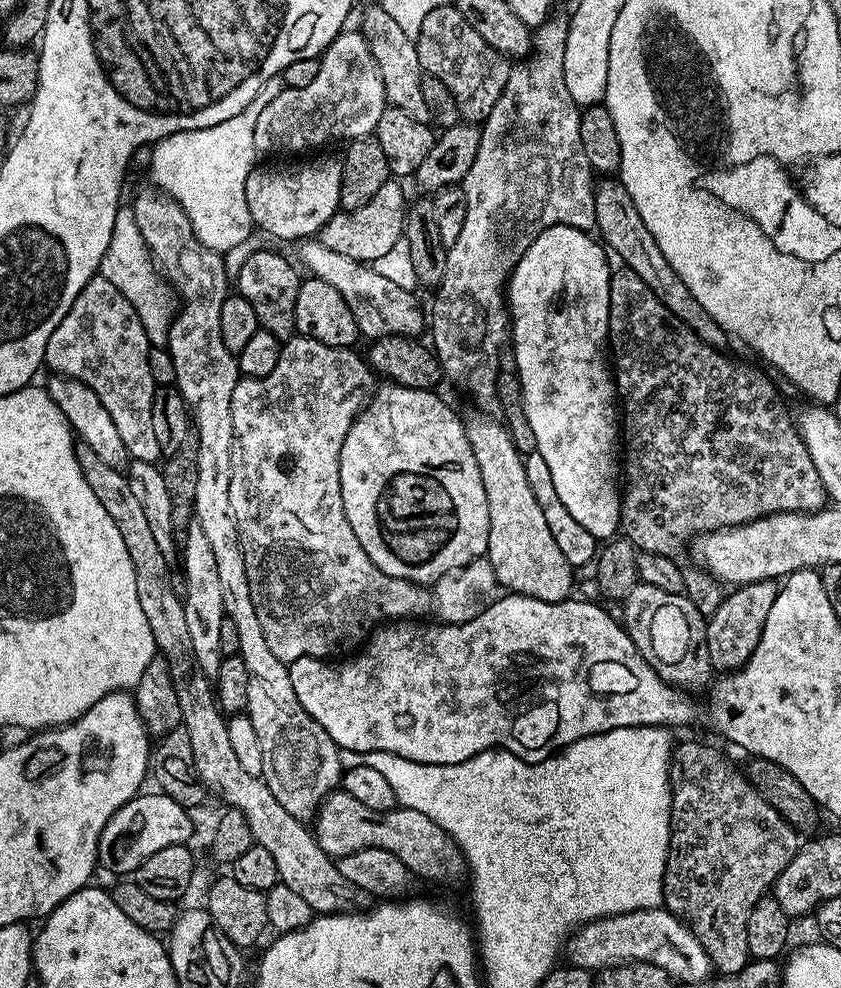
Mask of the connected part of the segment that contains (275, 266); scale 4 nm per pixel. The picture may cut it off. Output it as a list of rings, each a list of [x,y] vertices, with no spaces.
[[[261,250],[250,254],[250,258],[246,258],[242,270],[234,278],[235,291],[242,298],[246,298],[250,306],[254,306],[254,314],[258,314],[260,327],[274,334],[281,342],[289,340],[296,332],[294,306],[298,302],[298,290],[302,283],[302,276],[297,265],[293,264],[276,252]]]

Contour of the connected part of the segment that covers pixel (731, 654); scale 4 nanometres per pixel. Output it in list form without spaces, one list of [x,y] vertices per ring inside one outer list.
[[[759,580],[753,584],[733,587],[723,597],[719,606],[707,617],[706,646],[710,650],[710,662],[717,673],[727,674],[741,668],[754,654],[758,638],[762,638],[762,626],[766,626],[766,614],[774,606],[778,591],[776,580]]]

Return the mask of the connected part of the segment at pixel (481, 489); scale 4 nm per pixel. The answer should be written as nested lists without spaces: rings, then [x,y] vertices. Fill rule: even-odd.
[[[384,382],[384,385],[377,387],[373,391],[372,399],[364,405],[360,415],[356,421],[350,426],[350,434],[346,434],[346,442],[342,442],[342,454],[340,455],[340,489],[342,490],[342,506],[346,510],[346,522],[350,522],[350,530],[354,530],[354,538],[358,538],[358,542],[362,546],[362,550],[366,550],[366,554],[370,558],[370,562],[374,562],[374,566],[378,566],[378,570],[382,570],[386,574],[390,574],[394,578],[402,578],[408,580],[411,584],[422,584],[425,586],[435,585],[438,578],[442,578],[450,570],[458,570],[462,566],[466,566],[471,560],[481,559],[487,553],[488,539],[490,538],[490,506],[486,506],[486,486],[482,486],[482,474],[478,474],[478,462],[474,459],[474,450],[470,446],[470,438],[466,438],[466,430],[464,429],[464,420],[459,416],[446,401],[440,396],[435,396],[435,391],[426,388],[407,388],[401,384]]]

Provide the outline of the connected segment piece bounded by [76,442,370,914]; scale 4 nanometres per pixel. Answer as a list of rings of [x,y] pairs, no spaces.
[[[82,442],[76,444],[76,457],[86,482],[90,482],[90,490],[94,490],[106,514],[114,518],[114,526],[118,526],[118,534],[122,534],[122,542],[126,542],[126,554],[130,554],[130,562],[134,566],[138,602],[142,605],[142,614],[146,614],[146,622],[150,622],[150,634],[154,634],[156,651],[167,662],[172,674],[172,685],[182,706],[182,727],[186,734],[190,734],[194,766],[204,781],[205,789],[212,791],[213,788],[225,800],[223,803],[227,807],[238,809],[246,822],[250,822],[253,841],[274,857],[280,883],[302,897],[313,913],[359,912],[367,909],[370,904],[368,892],[354,886],[354,882],[340,873],[336,860],[327,856],[322,846],[318,846],[313,829],[305,821],[294,818],[294,814],[290,814],[290,810],[286,810],[286,806],[274,798],[263,779],[246,774],[238,762],[227,733],[228,721],[216,703],[213,681],[196,666],[186,626],[184,602],[177,585],[176,588],[172,585],[173,565],[162,558],[162,550],[158,550],[158,542],[146,522],[146,514],[130,490],[127,475],[119,468],[106,466],[106,462],[102,462],[102,458],[98,458],[98,454],[94,454],[94,450]]]

